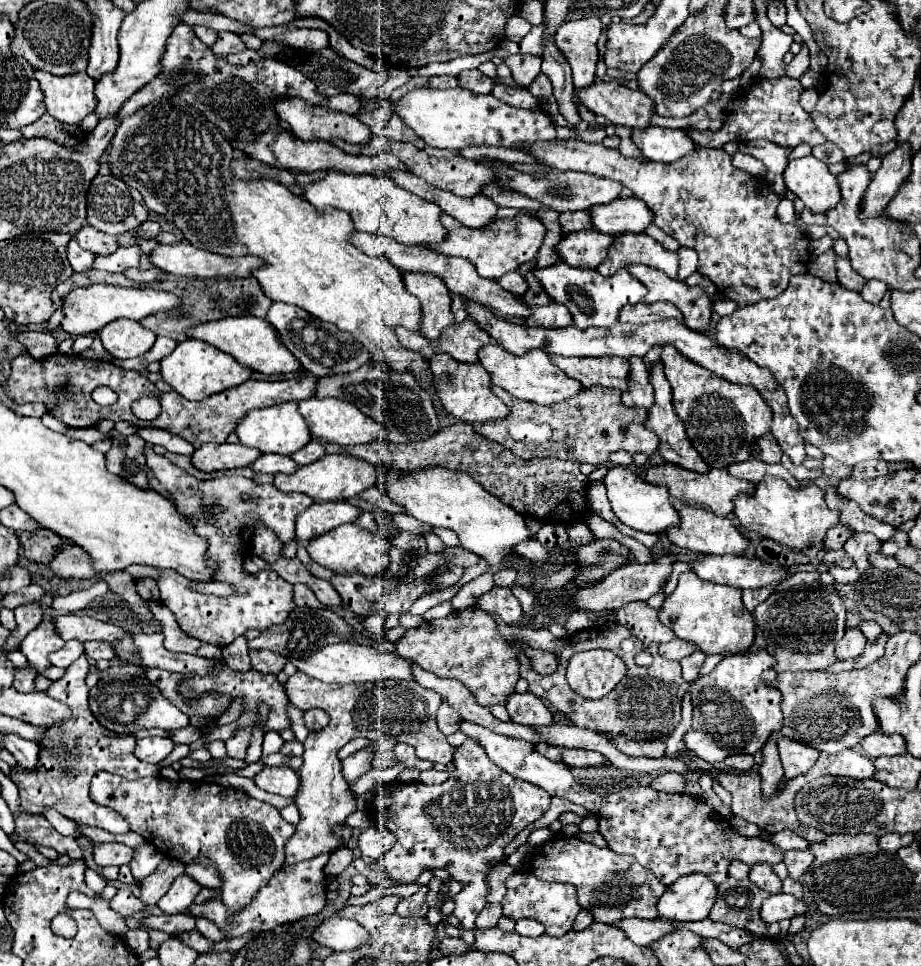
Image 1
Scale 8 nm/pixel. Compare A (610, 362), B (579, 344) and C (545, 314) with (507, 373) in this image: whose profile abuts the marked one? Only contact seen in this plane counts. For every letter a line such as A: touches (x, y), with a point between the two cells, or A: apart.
A: touches (564, 372)
B: touches (521, 355)
C: apart

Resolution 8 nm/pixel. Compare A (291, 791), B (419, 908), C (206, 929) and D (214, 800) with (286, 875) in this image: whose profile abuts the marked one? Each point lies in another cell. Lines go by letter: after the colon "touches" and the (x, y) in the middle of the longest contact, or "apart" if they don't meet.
A: apart
B: apart
C: touches (214, 923)
D: touches (254, 896)

